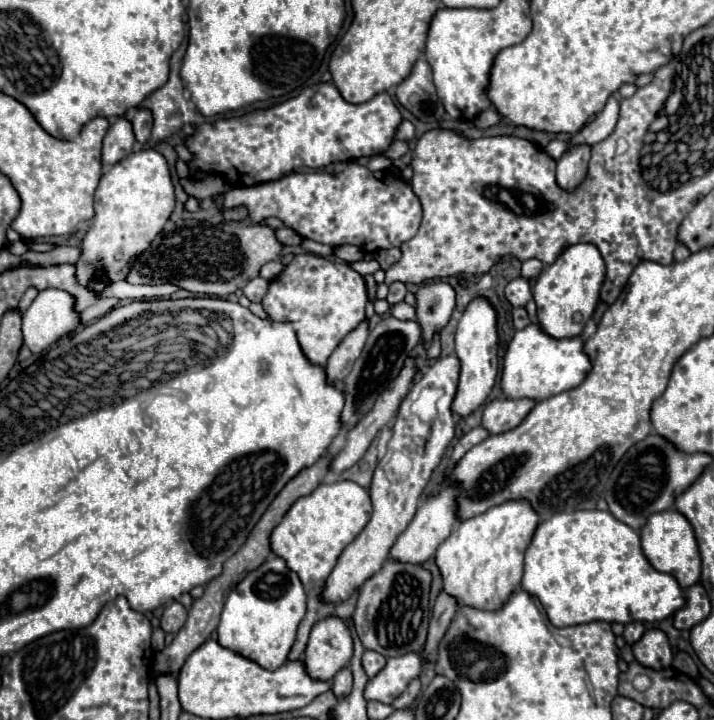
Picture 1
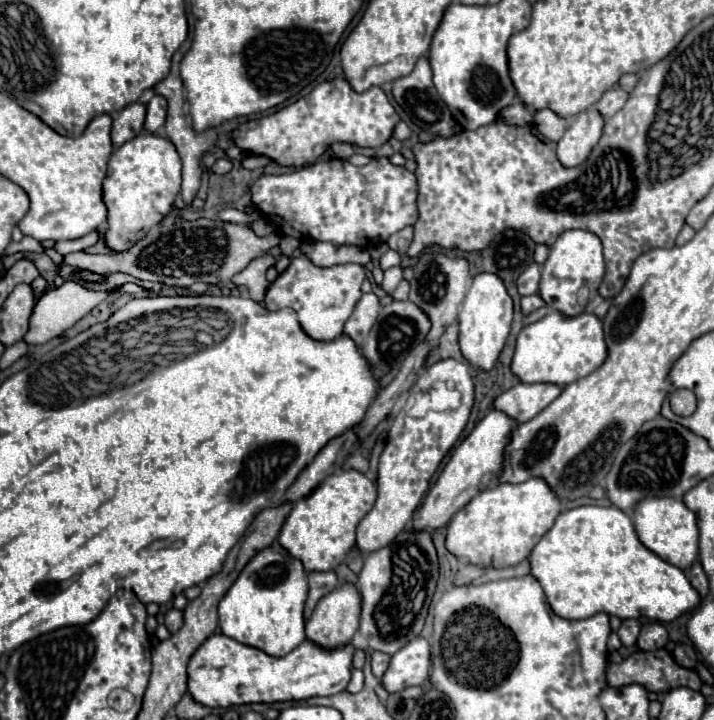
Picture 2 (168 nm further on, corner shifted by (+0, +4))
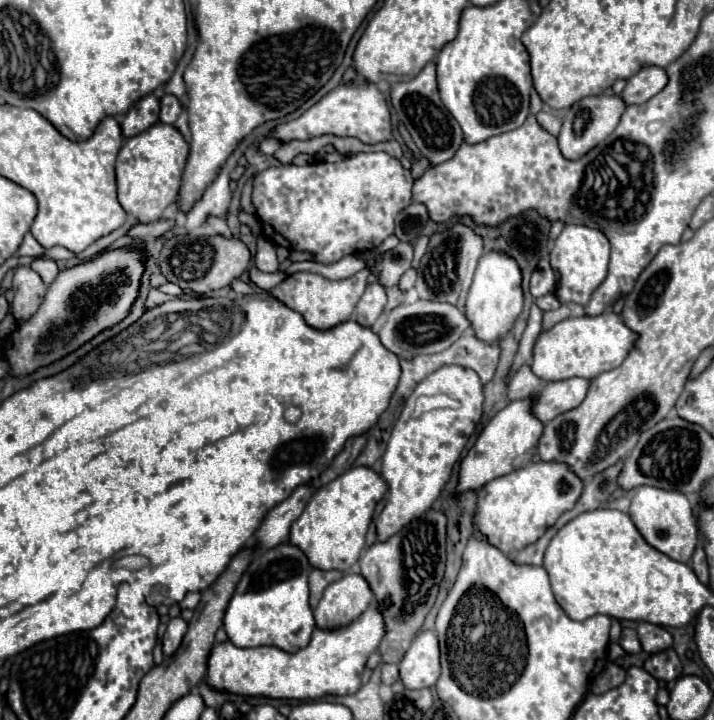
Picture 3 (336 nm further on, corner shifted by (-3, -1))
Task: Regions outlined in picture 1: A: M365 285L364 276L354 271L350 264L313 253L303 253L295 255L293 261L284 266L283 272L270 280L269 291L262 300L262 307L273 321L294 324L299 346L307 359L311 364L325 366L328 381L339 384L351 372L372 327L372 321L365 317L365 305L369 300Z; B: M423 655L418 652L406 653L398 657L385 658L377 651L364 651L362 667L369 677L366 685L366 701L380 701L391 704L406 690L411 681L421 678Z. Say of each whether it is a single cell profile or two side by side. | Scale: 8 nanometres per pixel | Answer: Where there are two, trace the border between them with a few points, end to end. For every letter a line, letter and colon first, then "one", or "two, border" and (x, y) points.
A: two, border (365, 319), (361, 320), (338, 343), (324, 365)
B: two, border (388, 658), (385, 665), (373, 677), (369, 678)

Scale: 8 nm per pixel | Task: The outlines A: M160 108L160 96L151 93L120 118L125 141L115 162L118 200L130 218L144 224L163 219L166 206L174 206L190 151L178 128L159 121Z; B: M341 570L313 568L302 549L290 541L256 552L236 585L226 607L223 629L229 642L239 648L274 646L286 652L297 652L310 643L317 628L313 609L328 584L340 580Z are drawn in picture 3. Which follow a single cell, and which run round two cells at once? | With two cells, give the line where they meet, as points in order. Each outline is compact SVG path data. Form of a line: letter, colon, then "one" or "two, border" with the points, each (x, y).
A: two, border (159, 121), (142, 131), (125, 138)
B: two, border (312, 567), (308, 574), (308, 603), (312, 609)

